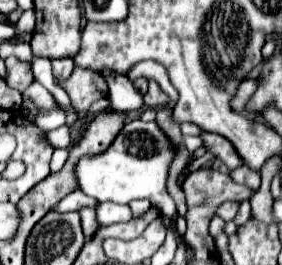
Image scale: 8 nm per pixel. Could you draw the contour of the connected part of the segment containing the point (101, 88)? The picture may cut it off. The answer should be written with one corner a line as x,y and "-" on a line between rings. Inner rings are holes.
77,68
73,70
71,78
65,82
59,82
65,92
71,98
71,104
77,112
87,112
89,106
101,98
107,96
107,82
103,78
101,72
91,72
91,70
83,70

